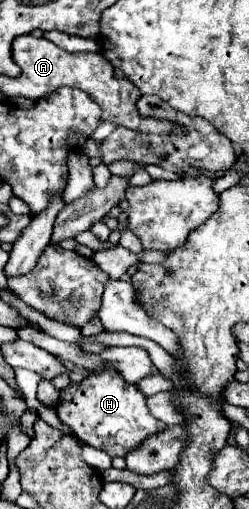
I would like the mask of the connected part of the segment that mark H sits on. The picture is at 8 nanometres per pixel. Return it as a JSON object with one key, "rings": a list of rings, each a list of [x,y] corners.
{"rings":[[[106,368],[102,372],[92,372],[80,384],[70,384],[68,388],[64,388],[58,416],[64,424],[68,424],[74,430],[76,438],[94,448],[104,450],[110,458],[116,456],[124,458],[130,450],[140,446],[140,442],[144,442],[148,436],[166,430],[164,422],[148,414],[144,394],[136,390],[136,386],[120,380],[120,376],[112,368]]]}

